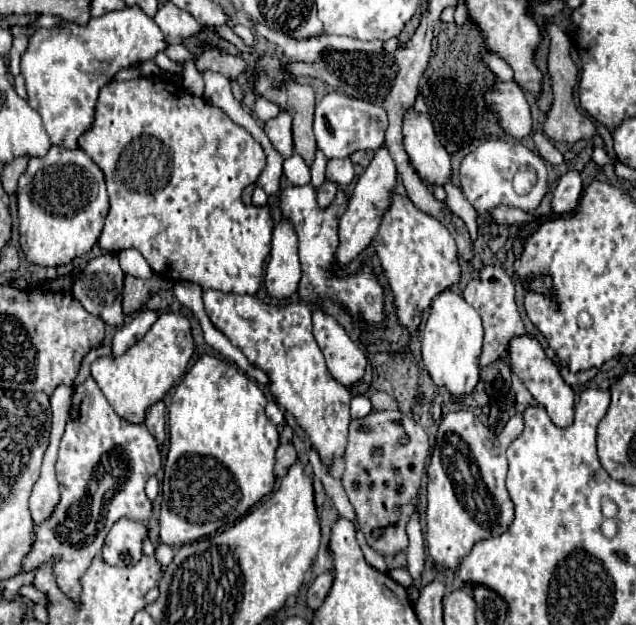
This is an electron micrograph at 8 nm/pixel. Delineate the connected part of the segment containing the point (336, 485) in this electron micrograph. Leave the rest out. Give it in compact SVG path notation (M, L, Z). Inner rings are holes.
M327 475L327 477L323 477L323 487L325 487L327 495L331 497L333 505L337 507L339 515L341 517L349 517L349 521L357 523L357 517L353 513L353 505L349 505L349 497L345 497L345 489L343 489L341 481L335 479L335 477L331 477L331 475Z

